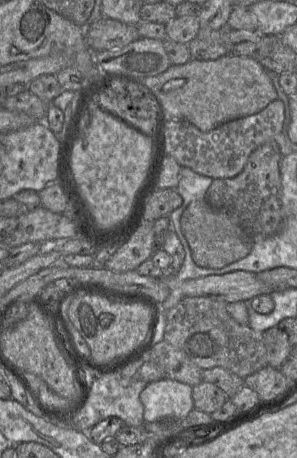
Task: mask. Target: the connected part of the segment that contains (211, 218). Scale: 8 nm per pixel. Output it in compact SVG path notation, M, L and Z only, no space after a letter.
M205 200L192 201L180 219L183 235L192 259L199 267L225 266L247 257L253 247L253 236L232 216L218 211Z

